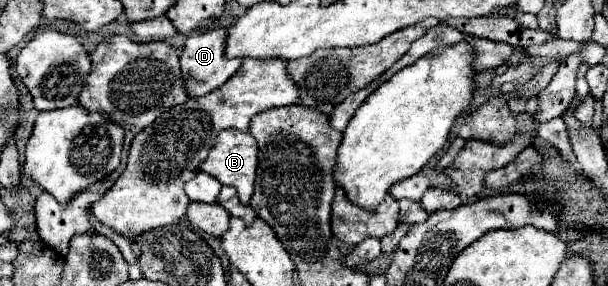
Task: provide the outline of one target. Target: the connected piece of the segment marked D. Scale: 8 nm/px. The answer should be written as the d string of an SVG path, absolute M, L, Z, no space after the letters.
M211 29L205 33L193 33L185 39L179 61L185 79L185 91L189 97L201 97L219 89L239 69L243 59L225 57L225 37L227 37L227 29Z

